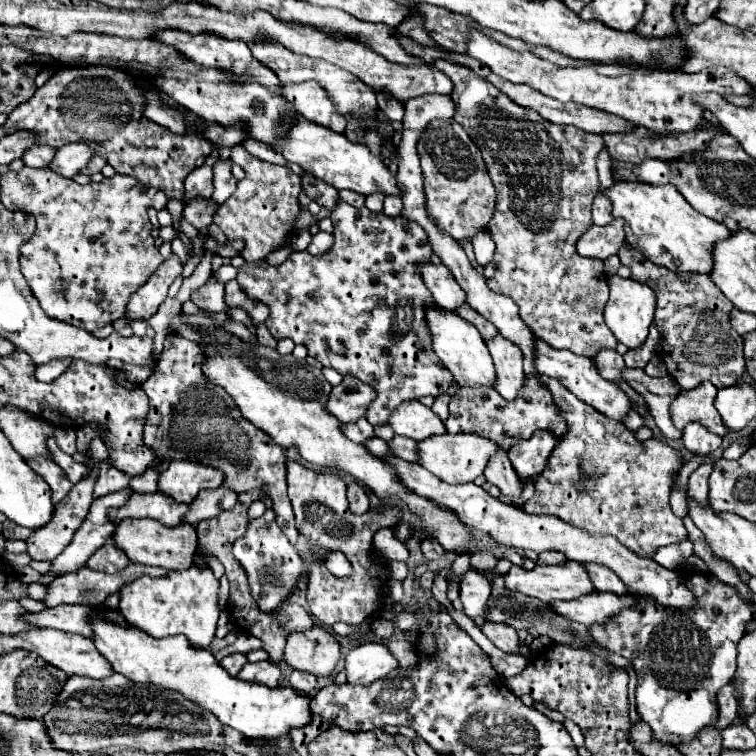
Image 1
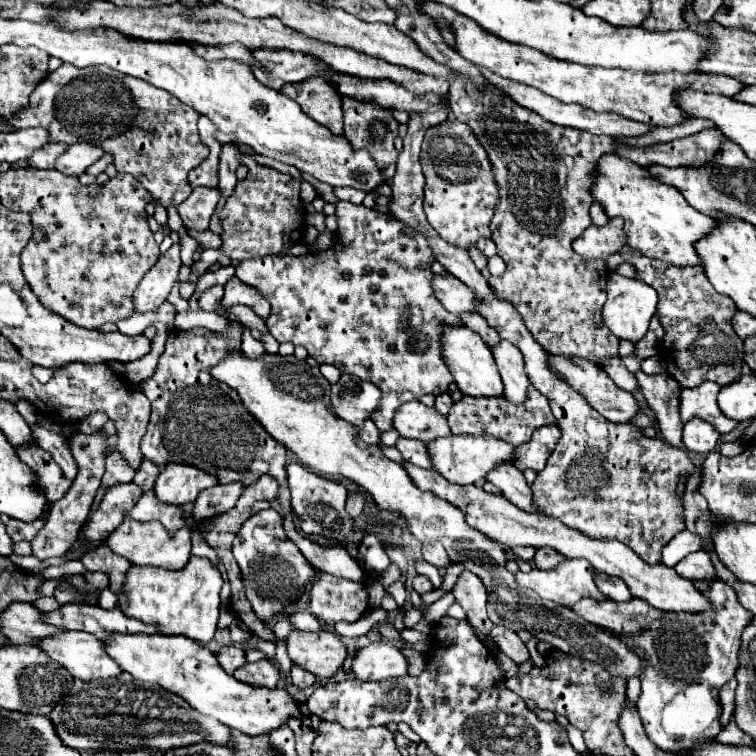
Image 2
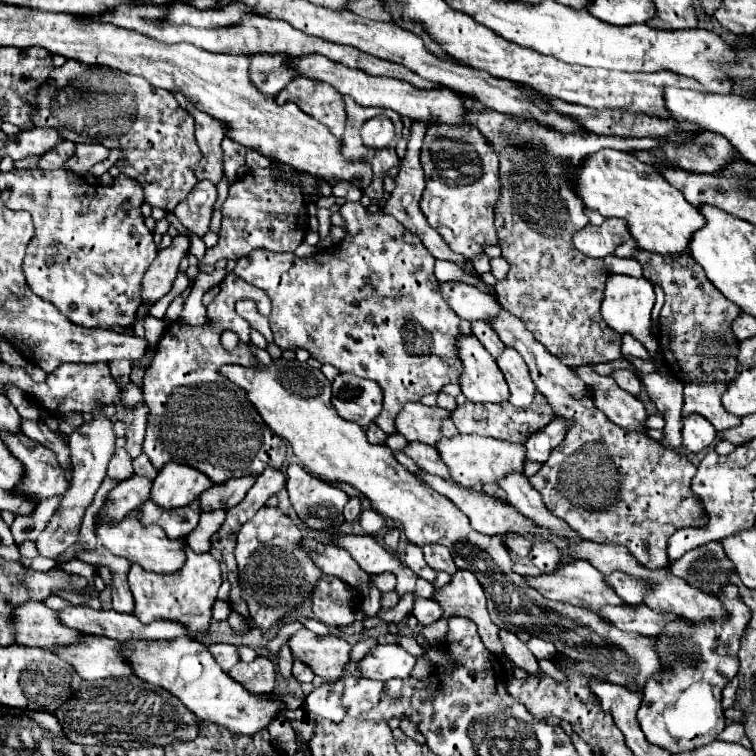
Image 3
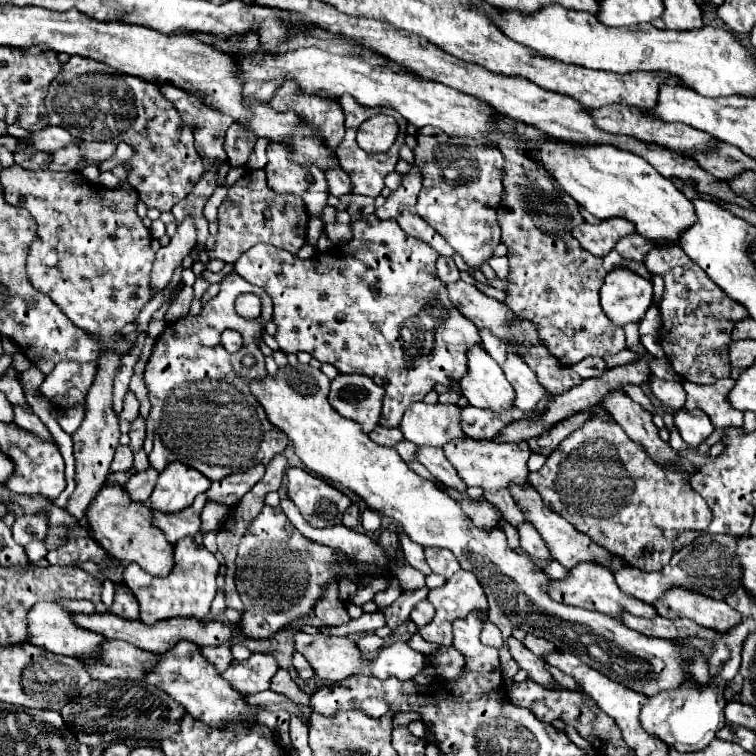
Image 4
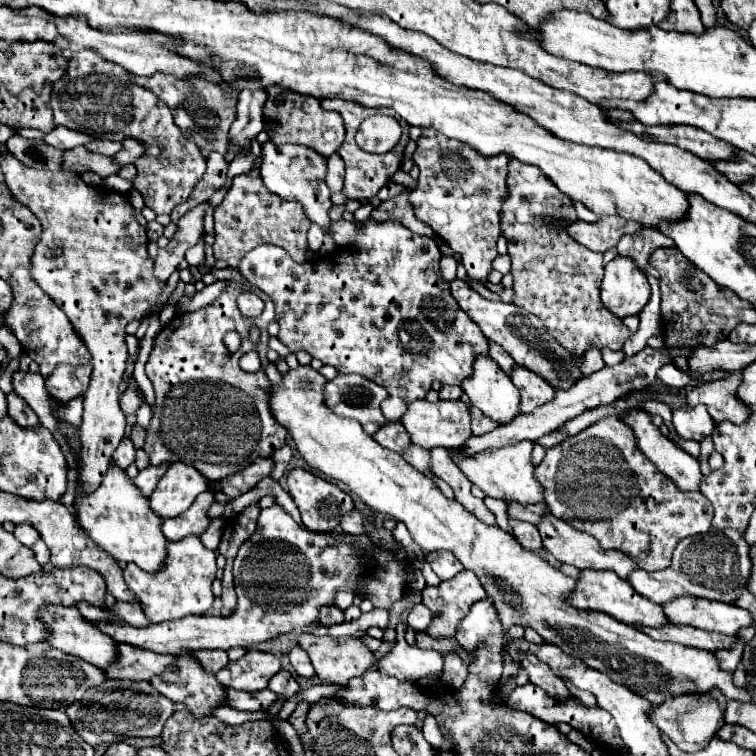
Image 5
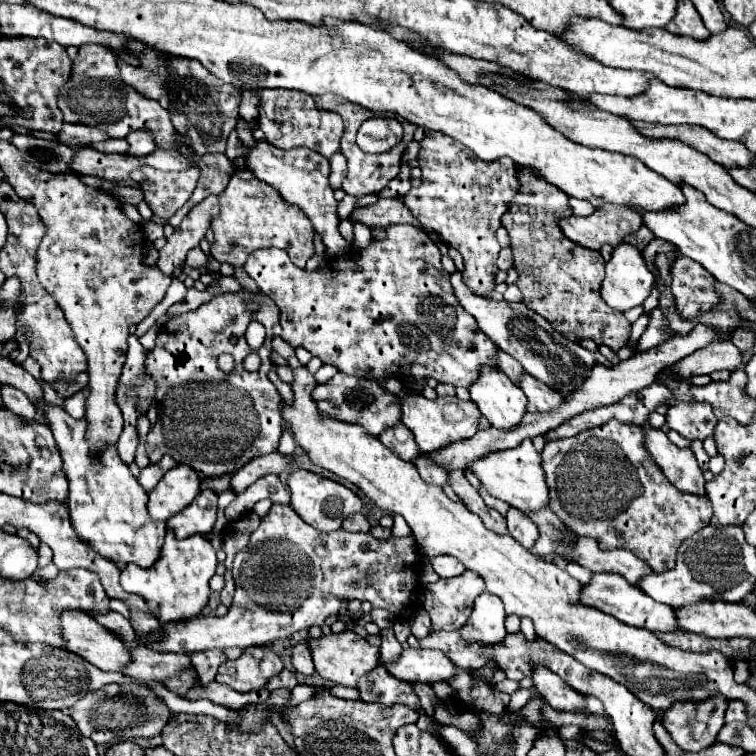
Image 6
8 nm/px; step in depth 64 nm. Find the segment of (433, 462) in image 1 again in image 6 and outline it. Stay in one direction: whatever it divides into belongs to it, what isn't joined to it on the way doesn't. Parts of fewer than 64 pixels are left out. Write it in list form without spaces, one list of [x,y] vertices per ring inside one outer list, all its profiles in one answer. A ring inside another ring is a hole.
[[[524,440],[520,446],[510,450],[502,450],[494,454],[490,452],[490,456],[482,456],[482,460],[474,460],[474,464],[470,464],[468,470],[472,470],[472,474],[482,482],[482,486],[488,490],[490,496],[500,498],[522,512],[534,512],[548,504],[548,486],[540,466],[540,454],[534,450],[532,440]]]

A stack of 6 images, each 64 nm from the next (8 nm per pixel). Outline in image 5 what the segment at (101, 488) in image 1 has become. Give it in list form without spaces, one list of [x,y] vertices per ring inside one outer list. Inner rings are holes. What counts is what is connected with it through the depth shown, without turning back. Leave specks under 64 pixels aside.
[[[122,440],[122,444],[114,452],[114,466],[122,468],[122,470],[128,468],[130,464],[134,464],[134,454],[136,454],[136,450],[134,450],[132,442],[130,440]]]

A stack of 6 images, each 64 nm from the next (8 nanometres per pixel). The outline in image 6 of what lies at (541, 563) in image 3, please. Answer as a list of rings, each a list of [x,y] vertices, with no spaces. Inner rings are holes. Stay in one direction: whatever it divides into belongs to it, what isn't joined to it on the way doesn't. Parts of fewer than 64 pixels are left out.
[[[512,508],[512,512],[508,512],[506,522],[508,522],[510,536],[514,536],[524,548],[532,550],[534,544],[536,544],[536,540],[538,540],[538,528],[536,528],[536,524],[530,518],[526,518],[516,508]]]

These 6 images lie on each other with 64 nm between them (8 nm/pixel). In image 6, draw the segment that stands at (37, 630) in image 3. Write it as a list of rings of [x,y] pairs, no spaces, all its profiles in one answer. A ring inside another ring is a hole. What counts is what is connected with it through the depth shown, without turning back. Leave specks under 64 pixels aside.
[[[66,610],[60,616],[64,648],[94,664],[100,670],[120,672],[128,662],[130,654],[122,640],[114,638],[110,630],[100,626],[88,614],[78,610]]]

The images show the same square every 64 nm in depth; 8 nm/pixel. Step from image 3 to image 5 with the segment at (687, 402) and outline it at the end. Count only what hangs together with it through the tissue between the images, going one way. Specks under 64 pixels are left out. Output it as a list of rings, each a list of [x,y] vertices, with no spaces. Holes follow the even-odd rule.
[[[734,372],[726,378],[714,380],[710,384],[686,386],[688,406],[704,404],[716,424],[720,424],[724,420],[728,420],[732,424],[744,424],[752,410],[736,398],[736,390],[738,390],[740,382],[742,382],[742,374]]]

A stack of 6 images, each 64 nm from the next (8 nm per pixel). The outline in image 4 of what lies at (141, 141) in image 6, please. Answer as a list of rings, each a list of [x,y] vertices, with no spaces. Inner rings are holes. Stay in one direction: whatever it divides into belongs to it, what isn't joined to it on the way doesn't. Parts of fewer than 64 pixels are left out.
[[[118,144],[118,146],[116,146],[116,152],[114,152],[114,158],[110,158],[108,162],[102,162],[102,164],[98,166],[98,170],[100,170],[100,172],[112,170],[114,166],[120,166],[122,162],[126,162],[126,160],[128,160],[132,154],[134,154],[134,152],[132,152],[132,146],[126,146],[126,144]]]

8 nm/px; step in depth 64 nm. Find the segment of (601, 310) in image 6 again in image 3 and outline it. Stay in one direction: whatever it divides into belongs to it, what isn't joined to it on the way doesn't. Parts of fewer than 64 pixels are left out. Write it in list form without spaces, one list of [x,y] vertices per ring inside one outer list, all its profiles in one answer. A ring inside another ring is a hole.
[[[462,96],[466,100],[466,108],[470,108],[470,116],[466,122],[478,128],[484,140],[498,152],[500,160],[500,198],[494,208],[494,226],[498,232],[498,246],[502,248],[502,256],[508,260],[510,270],[504,280],[494,286],[496,300],[500,306],[512,314],[516,314],[526,328],[534,334],[534,338],[554,356],[558,356],[566,366],[574,368],[580,364],[598,364],[612,362],[620,358],[620,340],[622,336],[608,328],[602,320],[600,304],[602,292],[608,278],[608,270],[604,260],[582,256],[572,244],[572,234],[588,224],[588,216],[584,214],[584,204],[570,192],[570,172],[566,172],[566,164],[582,164],[586,156],[602,148],[614,150],[650,150],[666,144],[666,140],[650,140],[650,138],[622,138],[622,136],[594,136],[582,132],[554,132],[544,124],[538,124],[534,118],[526,116],[510,116],[494,112],[494,108],[486,108],[478,104],[478,100],[470,100],[470,96]]]

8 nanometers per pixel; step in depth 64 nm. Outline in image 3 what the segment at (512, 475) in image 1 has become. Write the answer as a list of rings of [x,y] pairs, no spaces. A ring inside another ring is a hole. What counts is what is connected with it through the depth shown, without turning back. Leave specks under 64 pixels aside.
[[[524,474],[504,476],[502,480],[498,480],[498,486],[506,492],[506,498],[510,500],[510,504],[514,508],[518,508],[518,512],[522,512],[530,520],[534,520],[536,524],[542,524],[544,528],[558,532],[572,542],[574,542],[574,538],[578,538],[578,534],[574,534],[574,530],[570,530],[570,526],[564,520],[558,520],[556,516],[552,516],[548,512],[548,508],[540,500],[540,494],[530,486],[530,482]]]

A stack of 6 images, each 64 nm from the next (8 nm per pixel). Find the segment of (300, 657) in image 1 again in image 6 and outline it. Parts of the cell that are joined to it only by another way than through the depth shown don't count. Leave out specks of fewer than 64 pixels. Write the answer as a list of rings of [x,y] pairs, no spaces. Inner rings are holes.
[[[352,630],[342,632],[342,634],[328,634],[328,636],[310,640],[308,648],[312,652],[312,660],[314,660],[316,672],[324,680],[328,680],[332,684],[356,686],[358,678],[364,676],[366,672],[370,672],[372,668],[376,668],[376,664],[378,664],[378,648],[370,646],[362,636],[358,636]]]

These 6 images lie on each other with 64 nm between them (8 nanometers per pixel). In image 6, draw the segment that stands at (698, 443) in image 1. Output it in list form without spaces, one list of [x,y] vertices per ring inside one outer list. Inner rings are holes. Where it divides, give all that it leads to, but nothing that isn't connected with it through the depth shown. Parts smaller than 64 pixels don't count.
[[[678,402],[676,406],[670,406],[666,422],[688,440],[704,440],[712,436],[718,418],[714,416],[710,404]]]

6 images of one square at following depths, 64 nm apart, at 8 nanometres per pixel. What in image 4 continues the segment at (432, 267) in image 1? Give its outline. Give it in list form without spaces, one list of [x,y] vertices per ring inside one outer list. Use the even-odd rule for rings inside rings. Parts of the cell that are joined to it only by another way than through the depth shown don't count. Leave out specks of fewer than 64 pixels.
[[[454,282],[454,284],[448,284],[446,286],[448,288],[448,298],[452,300],[452,304],[468,318],[468,320],[472,320],[478,328],[488,328],[492,334],[496,334],[502,342],[508,342],[508,340],[524,340],[524,344],[526,342],[534,342],[533,344],[543,345],[542,340],[538,338],[538,332],[536,332],[536,328],[532,326],[532,322],[524,322],[524,320],[520,320],[518,316],[514,316],[514,312],[510,312],[502,302],[498,302],[498,300],[494,300],[494,298],[490,298],[490,296],[486,296],[486,294],[482,294],[478,288],[474,288],[472,284],[466,284],[466,282]]]

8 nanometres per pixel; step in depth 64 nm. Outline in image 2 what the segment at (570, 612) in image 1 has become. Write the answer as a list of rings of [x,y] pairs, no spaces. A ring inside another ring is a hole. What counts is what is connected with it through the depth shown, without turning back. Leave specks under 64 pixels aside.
[[[582,600],[578,604],[570,606],[578,612],[584,620],[592,622],[594,626],[620,630],[620,632],[636,632],[642,626],[648,626],[650,620],[658,620],[660,612],[656,608],[650,608],[644,600],[630,600],[630,602],[614,602],[604,600],[602,604],[592,600]]]

